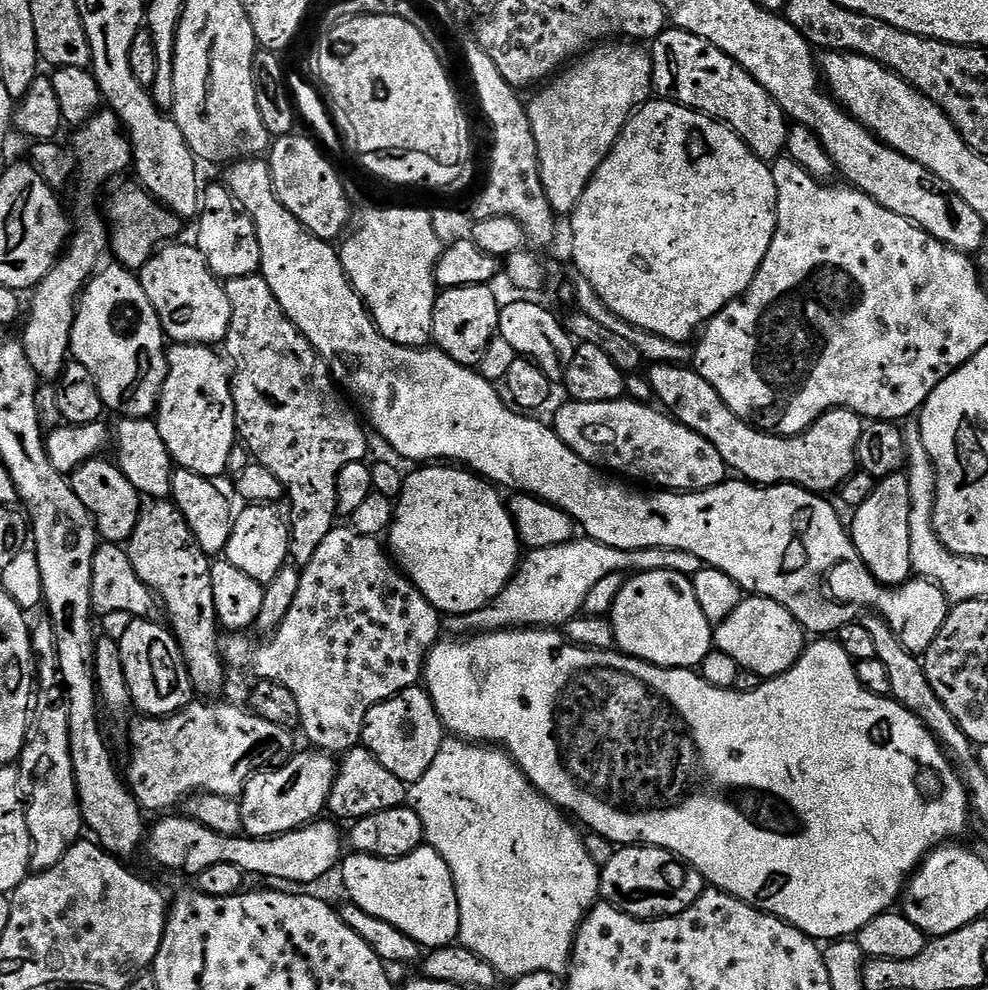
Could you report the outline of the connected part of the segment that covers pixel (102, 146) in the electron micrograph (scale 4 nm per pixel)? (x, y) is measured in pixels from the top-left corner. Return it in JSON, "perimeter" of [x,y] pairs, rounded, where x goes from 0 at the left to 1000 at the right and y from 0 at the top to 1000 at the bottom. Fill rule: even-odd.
{"perimeter":[[[102,111],[86,125],[80,126],[73,137],[72,157],[75,159],[75,170],[81,174],[81,187],[77,190],[77,218],[75,214],[75,233],[61,260],[52,273],[36,288],[32,299],[32,312],[27,312],[28,328],[24,331],[22,346],[26,354],[26,362],[30,362],[30,370],[36,375],[37,381],[45,386],[60,385],[65,377],[65,369],[70,367],[73,354],[73,330],[77,324],[77,312],[79,304],[95,276],[102,270],[101,258],[108,256],[111,251],[111,230],[106,219],[101,219],[101,214],[96,210],[97,197],[105,190],[108,182],[113,182],[116,178],[121,178],[126,173],[135,169],[134,144],[130,141],[130,135],[126,131],[126,125],[112,111]]]}

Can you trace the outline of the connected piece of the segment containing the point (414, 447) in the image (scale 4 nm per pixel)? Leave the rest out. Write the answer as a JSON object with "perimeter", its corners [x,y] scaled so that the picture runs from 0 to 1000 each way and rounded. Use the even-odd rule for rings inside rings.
{"perimeter":[[[263,160],[240,162],[230,171],[229,185],[235,198],[243,204],[244,210],[259,225],[261,244],[265,253],[263,275],[269,281],[277,301],[300,326],[302,333],[311,341],[320,357],[332,367],[337,384],[359,407],[370,421],[371,427],[385,435],[385,440],[405,461],[421,467],[461,467],[473,471],[491,485],[507,494],[519,493],[522,499],[543,501],[547,505],[565,511],[577,519],[590,540],[626,556],[647,554],[681,554],[694,556],[711,564],[718,574],[731,576],[747,588],[754,599],[774,602],[800,616],[804,624],[814,633],[815,639],[849,639],[853,630],[865,630],[876,620],[886,620],[895,625],[905,636],[909,648],[917,657],[934,661],[949,644],[949,636],[960,623],[962,607],[955,597],[942,586],[920,585],[917,590],[900,592],[890,590],[881,580],[872,560],[862,546],[861,536],[850,526],[847,510],[833,500],[817,497],[807,489],[779,489],[770,491],[758,489],[752,483],[738,483],[733,488],[714,497],[682,497],[664,495],[655,501],[643,497],[623,485],[614,485],[612,478],[601,469],[594,469],[581,459],[569,442],[565,442],[562,431],[550,428],[538,418],[531,418],[516,410],[509,399],[502,397],[503,389],[486,379],[482,372],[469,372],[440,349],[412,352],[395,345],[381,332],[377,317],[368,309],[368,303],[352,284],[344,264],[343,254],[333,243],[323,242],[314,236],[281,204],[275,187],[275,177],[270,165]]]}

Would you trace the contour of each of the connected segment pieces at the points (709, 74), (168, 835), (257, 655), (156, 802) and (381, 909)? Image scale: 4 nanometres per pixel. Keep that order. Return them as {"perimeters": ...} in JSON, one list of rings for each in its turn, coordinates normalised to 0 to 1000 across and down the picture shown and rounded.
{"perimeters":[[[[683,26],[673,27],[672,31],[659,41],[660,88],[669,98],[679,99],[686,105],[711,113],[714,117],[729,122],[743,135],[749,137],[766,160],[774,164],[784,164],[795,157],[800,122],[794,112],[783,103],[781,96],[770,87],[749,65],[744,65],[727,46],[715,42]]],[[[170,822],[162,828],[158,833],[153,833],[152,839],[148,844],[148,861],[150,857],[150,865],[158,873],[163,873],[166,877],[182,877],[189,871],[190,865],[194,865],[195,882],[200,883],[204,879],[209,879],[213,875],[221,875],[222,873],[232,873],[233,875],[241,875],[252,886],[268,885],[271,889],[288,889],[288,894],[304,895],[300,893],[320,893],[327,887],[331,881],[341,880],[342,874],[346,869],[346,860],[344,861],[344,848],[346,853],[346,840],[339,836],[341,833],[335,827],[325,826],[317,831],[310,832],[306,836],[299,836],[296,840],[286,840],[283,844],[265,844],[256,846],[250,842],[241,844],[226,844],[217,838],[213,838],[209,834],[204,834],[200,830],[190,827],[189,823],[174,824],[178,822]]],[[[355,531],[336,533],[322,551],[318,564],[307,571],[302,604],[298,604],[294,620],[289,620],[278,638],[268,645],[271,647],[255,659],[254,648],[247,646],[251,644],[235,640],[225,655],[232,672],[247,671],[251,667],[256,684],[289,693],[289,697],[302,705],[303,738],[308,739],[317,757],[333,762],[353,760],[365,751],[372,718],[426,686],[433,661],[447,642],[446,619],[417,591],[385,548],[382,542],[362,539]]],[[[195,708],[174,723],[145,724],[130,739],[134,761],[130,764],[128,792],[147,821],[166,822],[177,814],[185,813],[191,804],[233,804],[242,806],[247,802],[251,787],[268,774],[282,774],[294,770],[302,759],[300,747],[293,736],[277,733],[250,714],[235,711],[219,711]]],[[[426,855],[402,869],[356,861],[347,866],[346,881],[347,877],[351,908],[370,919],[370,923],[379,923],[379,927],[403,935],[407,943],[419,947],[429,960],[452,958],[463,953],[466,943],[464,903],[451,871],[447,871],[439,858]]]]}

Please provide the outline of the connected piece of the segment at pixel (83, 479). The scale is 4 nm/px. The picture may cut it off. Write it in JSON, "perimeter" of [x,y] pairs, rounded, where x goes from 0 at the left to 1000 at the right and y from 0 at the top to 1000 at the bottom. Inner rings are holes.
{"perimeter":[[[109,463],[89,465],[76,473],[71,478],[71,488],[75,499],[83,503],[83,511],[91,515],[100,544],[110,549],[124,551],[136,539],[136,531],[140,531],[144,502],[140,495],[136,495],[136,491],[132,491],[132,483],[123,479],[121,470],[112,464],[105,464]]]}

